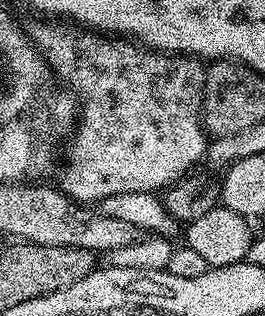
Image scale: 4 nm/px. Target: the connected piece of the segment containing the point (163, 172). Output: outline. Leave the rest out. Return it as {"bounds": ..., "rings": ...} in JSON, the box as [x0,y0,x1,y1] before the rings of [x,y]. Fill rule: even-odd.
{"bounds":[30,19,206,203],"rings":[[[40,19],[33,29],[30,29],[30,36],[36,48],[42,56],[48,60],[53,74],[61,82],[65,81],[67,88],[78,98],[78,124],[74,129],[74,136],[71,138],[72,146],[68,149],[68,162],[64,165],[64,174],[58,182],[59,188],[68,198],[77,203],[99,203],[110,195],[126,195],[126,191],[142,191],[143,193],[156,193],[167,190],[169,187],[181,180],[199,161],[203,162],[206,157],[206,130],[200,111],[200,103],[204,96],[204,70],[205,66],[197,58],[187,55],[177,55],[163,51],[153,51],[144,48],[143,45],[115,35],[105,35],[90,29],[85,29],[75,23],[61,23],[56,19]]]}

